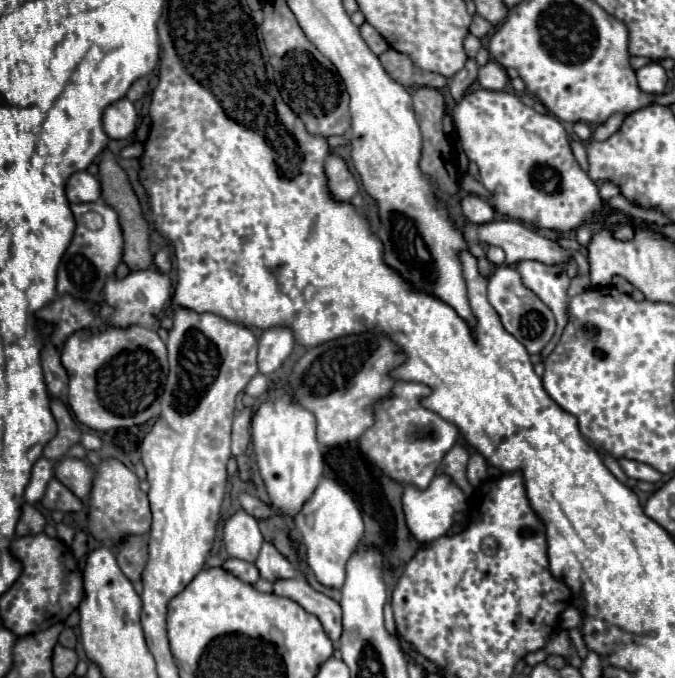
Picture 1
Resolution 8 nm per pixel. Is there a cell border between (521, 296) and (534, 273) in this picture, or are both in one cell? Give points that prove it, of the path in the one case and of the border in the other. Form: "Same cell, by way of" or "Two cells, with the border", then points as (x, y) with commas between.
Two cells, with the border (515, 265), (516, 270), (522, 277), (524, 286), (532, 290), (552, 310), (555, 316), (555, 334), (540, 353)

